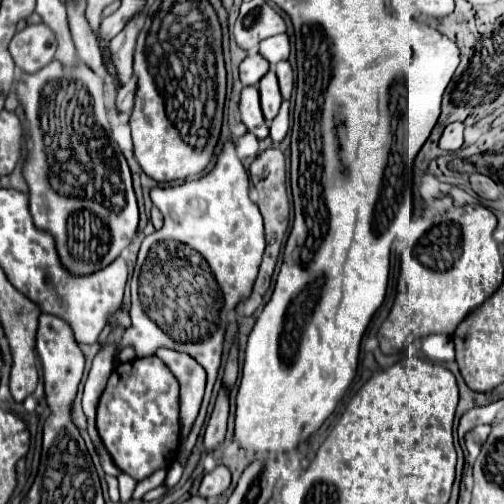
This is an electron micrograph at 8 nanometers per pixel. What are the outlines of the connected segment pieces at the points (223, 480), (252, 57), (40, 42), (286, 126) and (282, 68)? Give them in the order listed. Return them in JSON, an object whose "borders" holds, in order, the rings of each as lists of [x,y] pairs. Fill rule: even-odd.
{"borders":[[[[216,467],[212,473],[204,475],[198,495],[204,499],[220,497],[228,487],[230,487],[230,471],[226,467]]],[[[256,51],[250,53],[242,63],[240,63],[240,81],[242,85],[256,85],[268,71],[268,61]]],[[[28,25],[10,41],[10,55],[24,73],[36,73],[46,67],[56,53],[54,33],[44,25]]],[[[283,100],[278,115],[270,125],[270,137],[274,143],[280,143],[290,130],[290,101]]],[[[280,61],[278,65],[274,65],[274,71],[278,75],[278,83],[280,83],[280,91],[284,99],[292,97],[292,89],[294,89],[294,73],[288,61]]]]}

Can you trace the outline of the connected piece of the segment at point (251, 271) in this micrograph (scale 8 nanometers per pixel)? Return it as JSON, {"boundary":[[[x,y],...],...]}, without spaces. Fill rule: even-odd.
{"boundary":[[[228,143],[224,147],[224,151],[220,153],[220,157],[216,161],[216,167],[202,179],[184,181],[182,185],[174,185],[168,189],[156,187],[150,191],[150,197],[152,197],[152,203],[164,215],[164,227],[160,229],[160,233],[152,233],[142,241],[142,247],[138,253],[138,263],[135,265],[130,281],[131,325],[124,333],[120,349],[124,349],[126,345],[134,345],[136,357],[146,357],[146,355],[154,355],[158,347],[170,347],[170,349],[192,355],[206,369],[208,383],[206,383],[204,401],[200,407],[200,415],[186,439],[184,455],[178,457],[178,461],[184,465],[190,455],[190,449],[194,447],[194,443],[200,435],[200,429],[204,425],[212,385],[216,381],[216,373],[220,367],[222,341],[224,341],[224,331],[228,325],[228,313],[236,307],[238,301],[246,299],[252,291],[252,283],[256,279],[256,273],[258,273],[258,267],[262,261],[262,253],[264,253],[264,227],[262,227],[262,215],[260,215],[258,207],[248,197],[248,173],[244,169],[244,165],[240,163],[232,143]],[[154,241],[186,241],[186,245],[190,245],[190,249],[198,249],[198,253],[202,253],[202,257],[206,257],[206,261],[210,261],[210,269],[214,269],[214,279],[218,281],[218,287],[222,289],[222,297],[226,297],[226,305],[222,305],[222,325],[218,325],[218,329],[214,329],[214,333],[210,333],[210,337],[206,337],[206,341],[198,341],[198,345],[178,345],[178,341],[170,341],[170,337],[166,337],[166,333],[162,333],[162,329],[138,329],[138,285],[132,285],[132,281],[138,281],[138,265],[142,265],[142,261],[146,261],[146,249],[150,249],[150,245],[154,245]]]}

